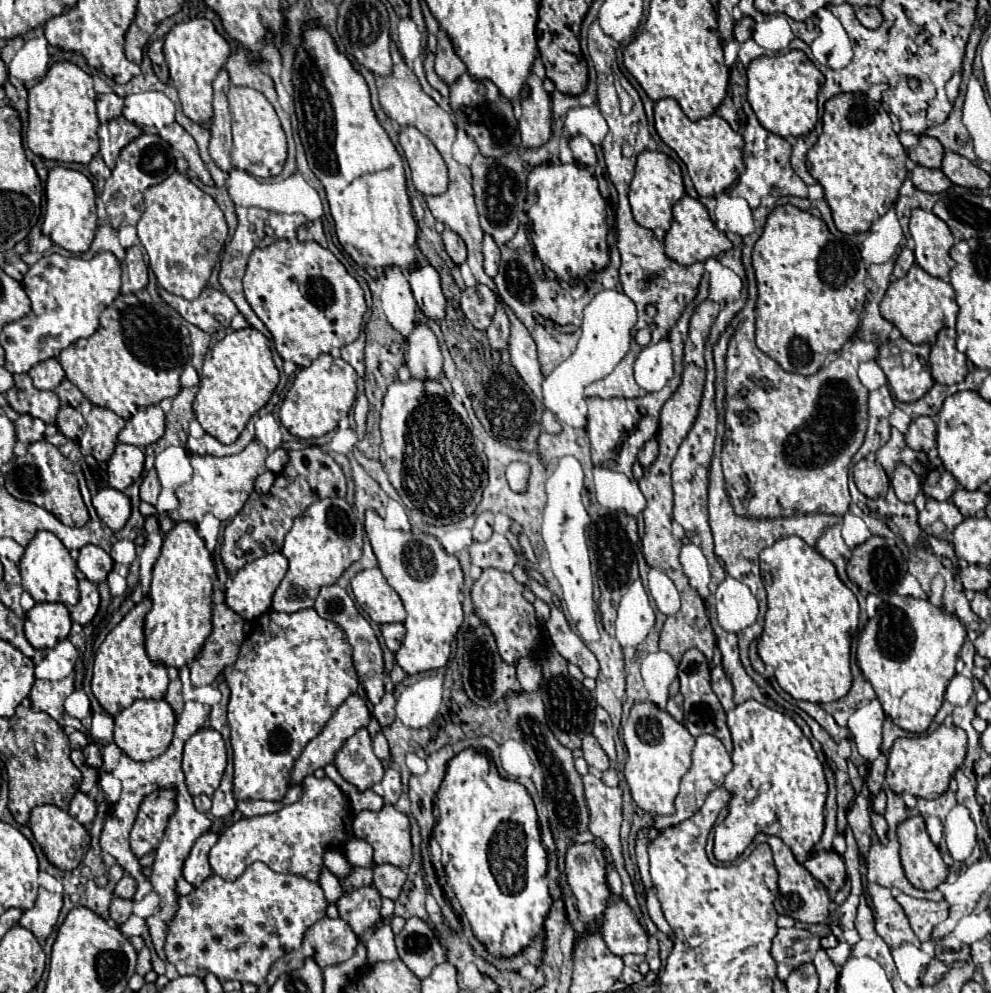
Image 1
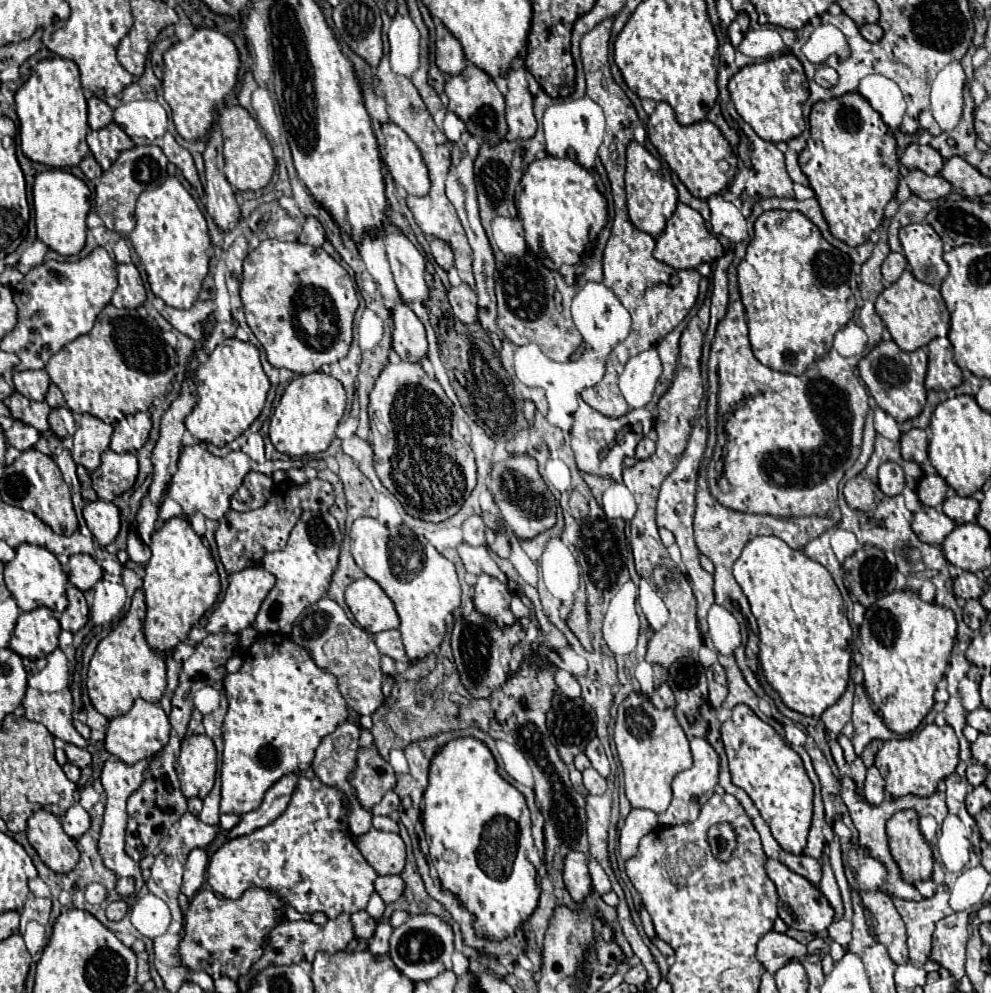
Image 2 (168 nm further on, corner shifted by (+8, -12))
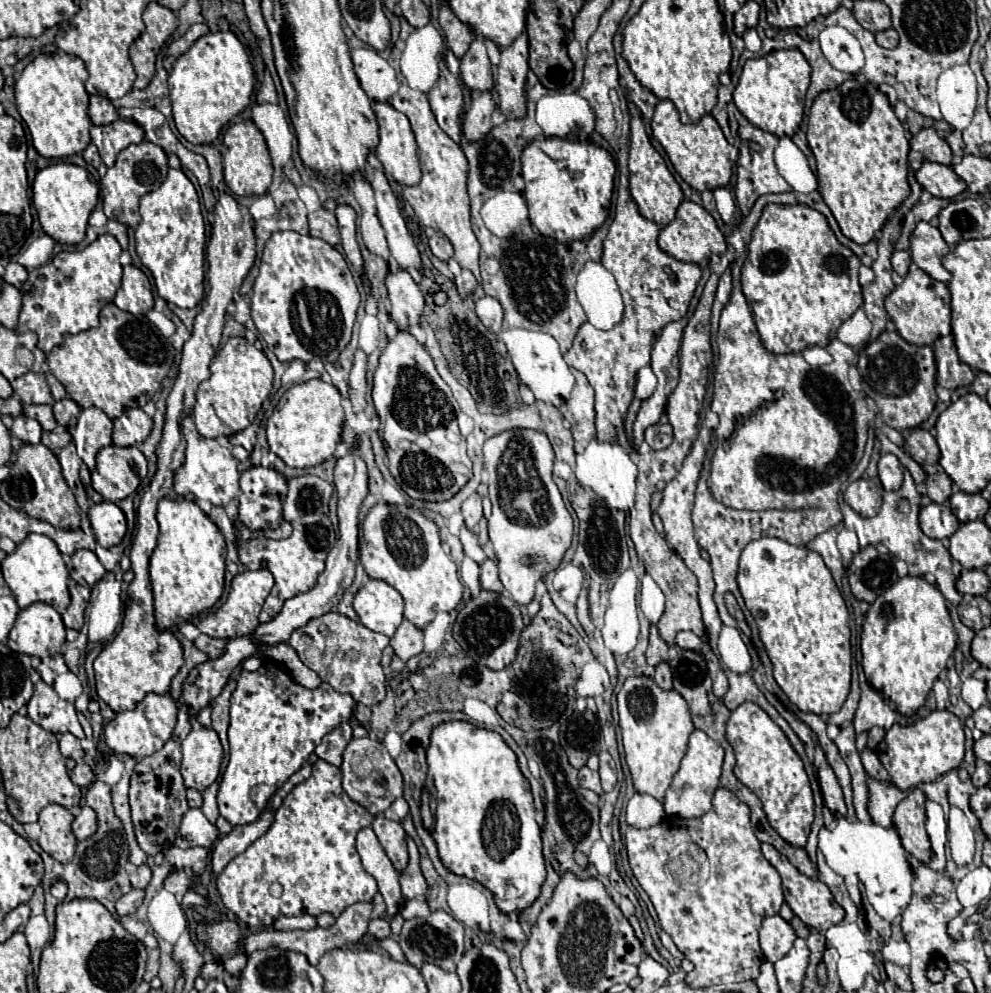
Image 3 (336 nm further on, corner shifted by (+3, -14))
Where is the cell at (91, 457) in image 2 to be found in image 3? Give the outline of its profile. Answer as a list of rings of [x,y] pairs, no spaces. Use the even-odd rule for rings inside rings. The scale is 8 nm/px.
[[[98,407],[82,409],[72,439],[78,457],[88,465],[90,471],[94,471],[98,451],[112,443],[112,419]]]

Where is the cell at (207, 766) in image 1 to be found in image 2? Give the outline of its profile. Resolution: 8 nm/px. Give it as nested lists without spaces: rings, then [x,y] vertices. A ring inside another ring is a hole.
[[[191,735],[181,743],[179,763],[175,767],[185,797],[205,799],[215,783],[217,751],[207,735]]]

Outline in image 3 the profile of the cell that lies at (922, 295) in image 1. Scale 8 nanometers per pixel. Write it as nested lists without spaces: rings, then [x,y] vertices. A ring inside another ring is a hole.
[[[914,263],[910,265],[908,275],[904,277],[904,283],[898,285],[888,297],[886,297],[886,311],[890,319],[894,321],[898,333],[912,345],[932,345],[938,337],[948,335],[952,331],[950,327],[950,291],[944,283],[932,279],[928,273],[918,269]]]

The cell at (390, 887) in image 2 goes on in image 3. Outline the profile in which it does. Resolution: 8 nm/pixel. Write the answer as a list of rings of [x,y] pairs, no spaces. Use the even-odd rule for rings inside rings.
[[[408,837],[408,853],[410,853],[410,863],[400,873],[400,885],[402,885],[404,899],[416,899],[426,893],[428,885],[426,885],[426,879],[422,877],[422,871],[420,871],[420,863],[418,863],[420,857],[418,857],[416,843],[410,837]]]

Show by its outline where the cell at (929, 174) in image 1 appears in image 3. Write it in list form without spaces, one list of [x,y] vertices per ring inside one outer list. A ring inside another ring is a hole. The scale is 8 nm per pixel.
[[[924,163],[916,171],[916,181],[934,197],[942,199],[954,199],[966,189],[964,179],[960,179],[952,167],[940,163]]]

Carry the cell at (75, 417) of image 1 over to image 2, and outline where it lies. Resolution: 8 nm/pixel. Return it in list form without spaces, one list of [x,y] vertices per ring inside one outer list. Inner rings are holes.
[[[59,407],[59,409],[53,409],[49,413],[49,425],[51,425],[51,431],[59,437],[59,439],[65,439],[69,435],[73,435],[77,431],[77,425],[75,425],[75,419],[71,415],[71,411],[67,407]]]

